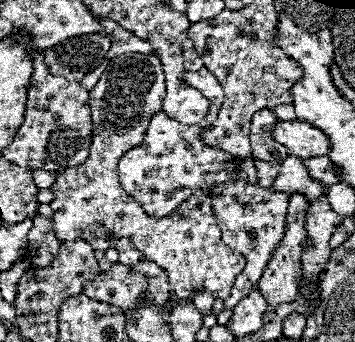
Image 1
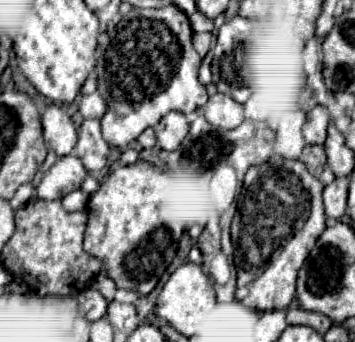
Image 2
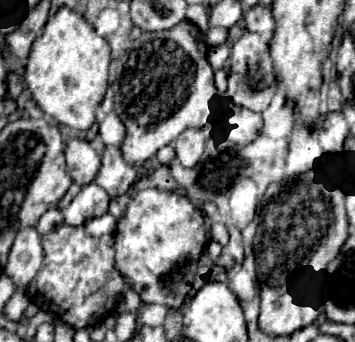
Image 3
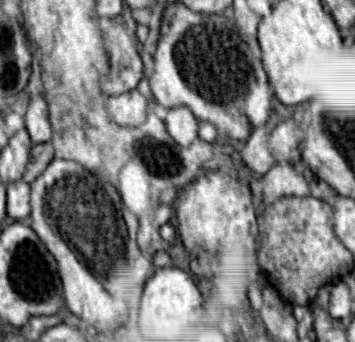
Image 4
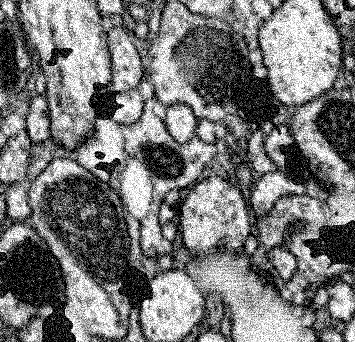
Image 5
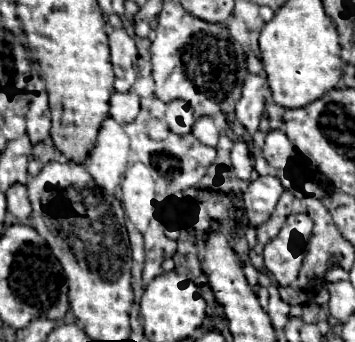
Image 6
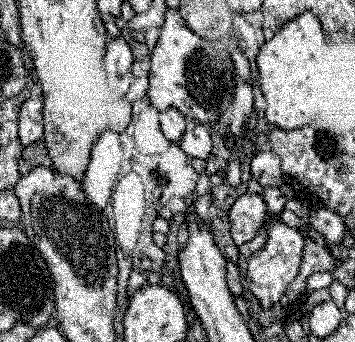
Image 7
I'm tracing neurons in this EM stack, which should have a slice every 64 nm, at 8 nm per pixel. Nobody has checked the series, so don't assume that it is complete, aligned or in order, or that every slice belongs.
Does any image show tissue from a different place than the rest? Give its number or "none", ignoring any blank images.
1

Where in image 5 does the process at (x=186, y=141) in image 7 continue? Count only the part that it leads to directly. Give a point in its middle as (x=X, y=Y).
(x=205, y=128)

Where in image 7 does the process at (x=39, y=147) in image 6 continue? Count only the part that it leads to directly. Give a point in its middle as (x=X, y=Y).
(x=35, y=156)

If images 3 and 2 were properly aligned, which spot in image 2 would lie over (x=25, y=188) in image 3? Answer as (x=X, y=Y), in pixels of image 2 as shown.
(x=5, y=159)

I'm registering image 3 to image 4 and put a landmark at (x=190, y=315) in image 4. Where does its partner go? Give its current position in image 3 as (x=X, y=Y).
(x=194, y=334)

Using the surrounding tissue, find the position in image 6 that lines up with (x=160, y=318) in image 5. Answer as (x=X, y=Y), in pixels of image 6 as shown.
(x=160, y=318)

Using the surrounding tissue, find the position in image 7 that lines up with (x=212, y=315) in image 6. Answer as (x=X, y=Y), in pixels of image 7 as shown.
(x=193, y=327)

